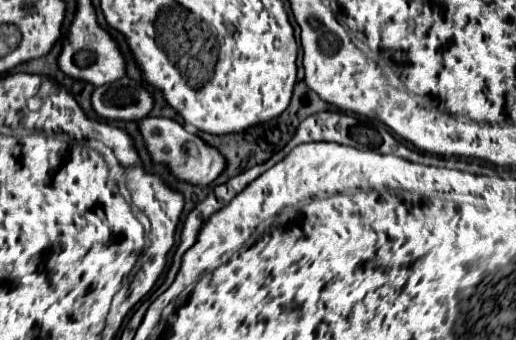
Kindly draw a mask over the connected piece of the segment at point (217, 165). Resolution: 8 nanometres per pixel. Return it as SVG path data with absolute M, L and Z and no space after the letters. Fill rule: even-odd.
M144 117L140 121L140 131L146 141L146 147L150 151L150 157L154 163L166 163L170 171L192 185L210 185L214 179L218 179L226 169L226 157L206 141L202 141L198 135L188 133L178 121L164 119L164 117Z

